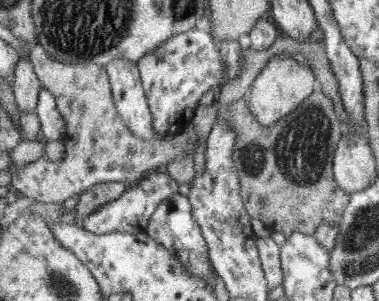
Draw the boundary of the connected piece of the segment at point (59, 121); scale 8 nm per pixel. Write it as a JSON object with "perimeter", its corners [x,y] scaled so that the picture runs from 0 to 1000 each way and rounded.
{"perimeter":[[[111,296],[95,375],[111,405],[113,445],[129,468],[164,465],[179,432],[172,389],[156,369],[145,319],[132,299]]]}

